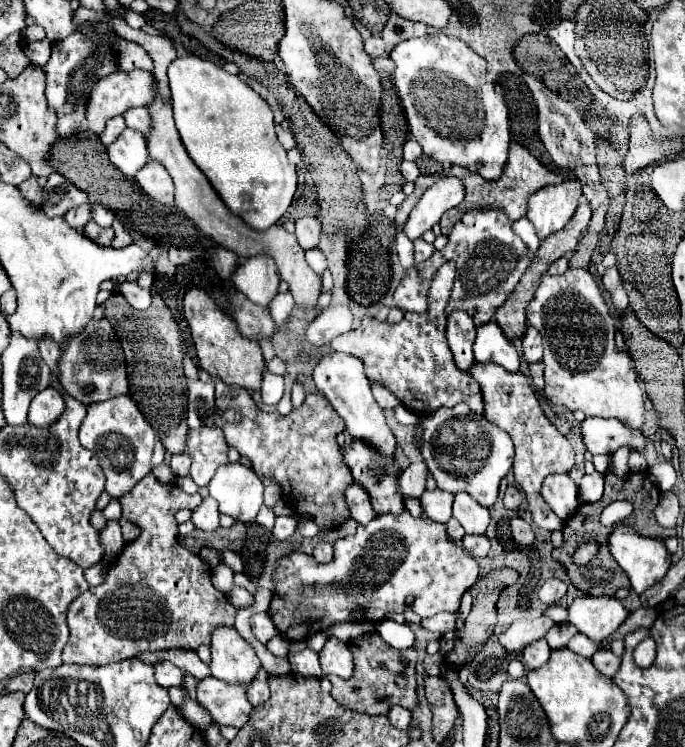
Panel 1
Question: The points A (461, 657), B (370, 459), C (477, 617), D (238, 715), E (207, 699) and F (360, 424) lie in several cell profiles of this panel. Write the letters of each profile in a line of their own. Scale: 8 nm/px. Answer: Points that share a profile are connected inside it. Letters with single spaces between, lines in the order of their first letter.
A C
B
D E
F

